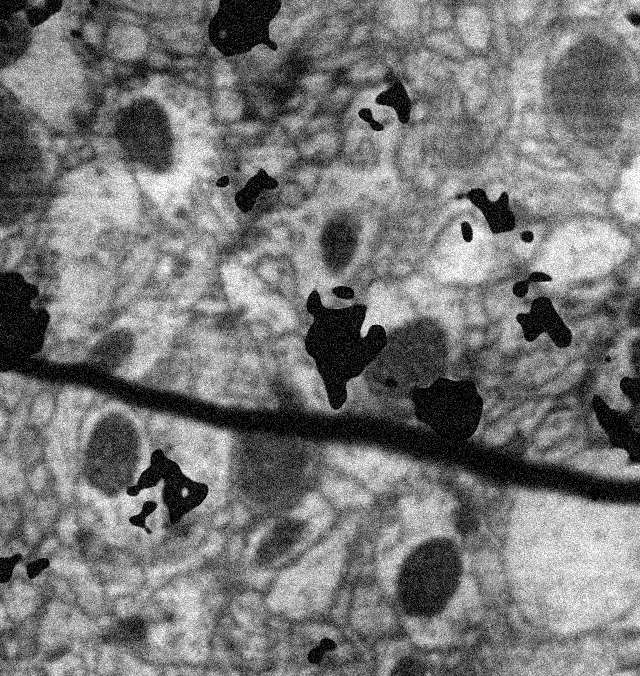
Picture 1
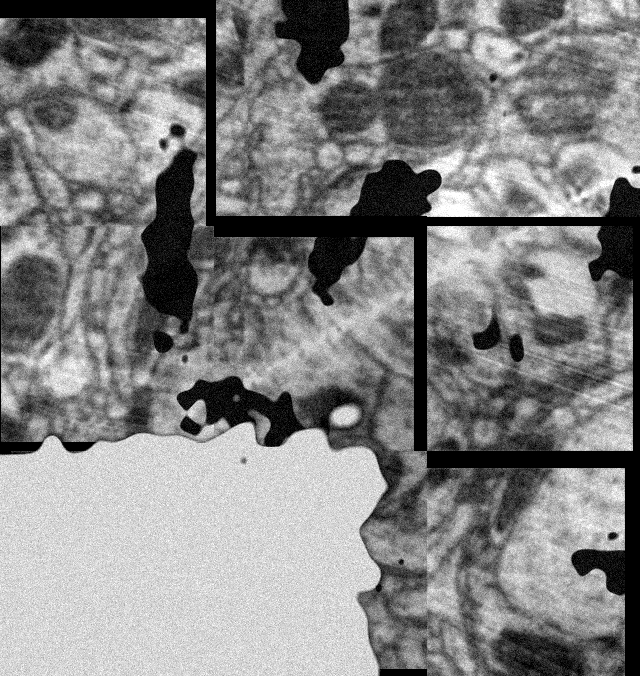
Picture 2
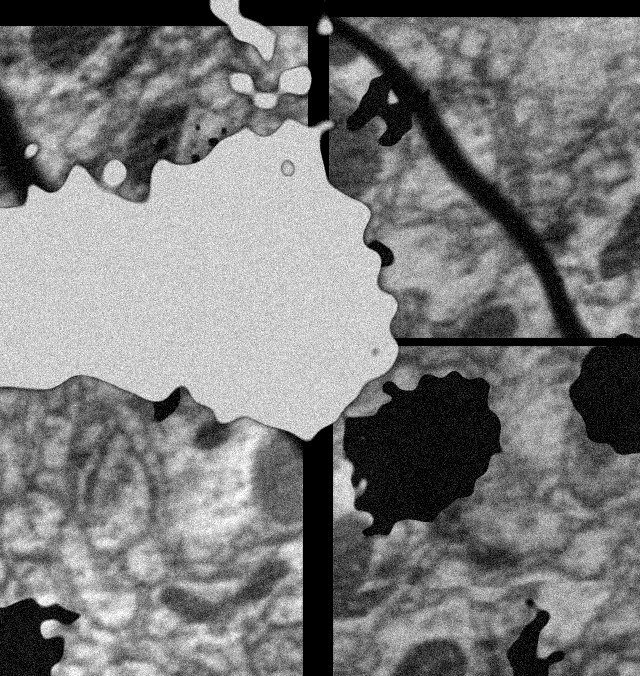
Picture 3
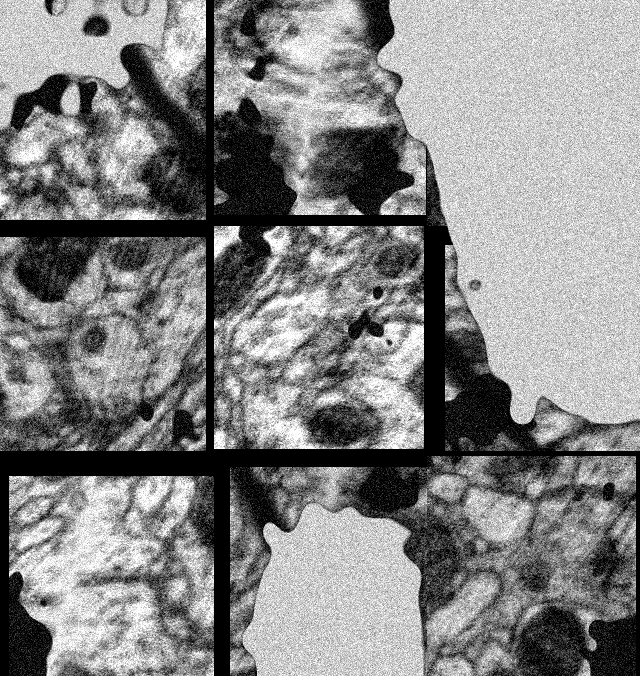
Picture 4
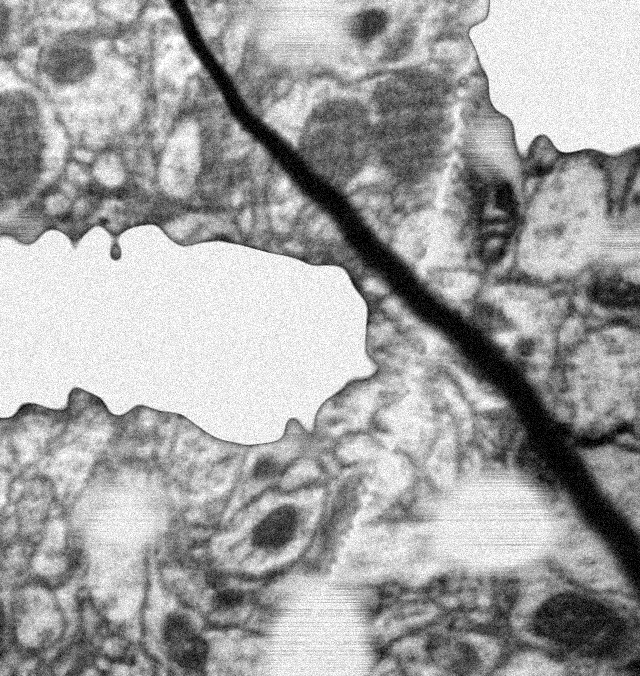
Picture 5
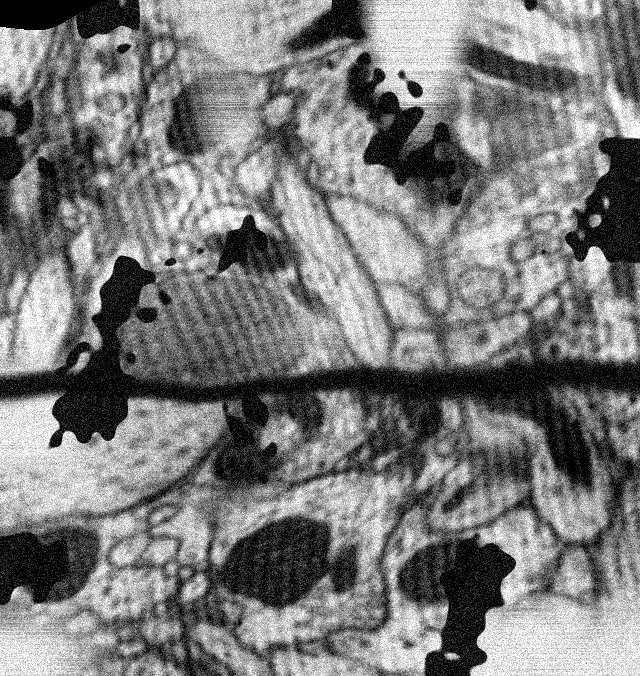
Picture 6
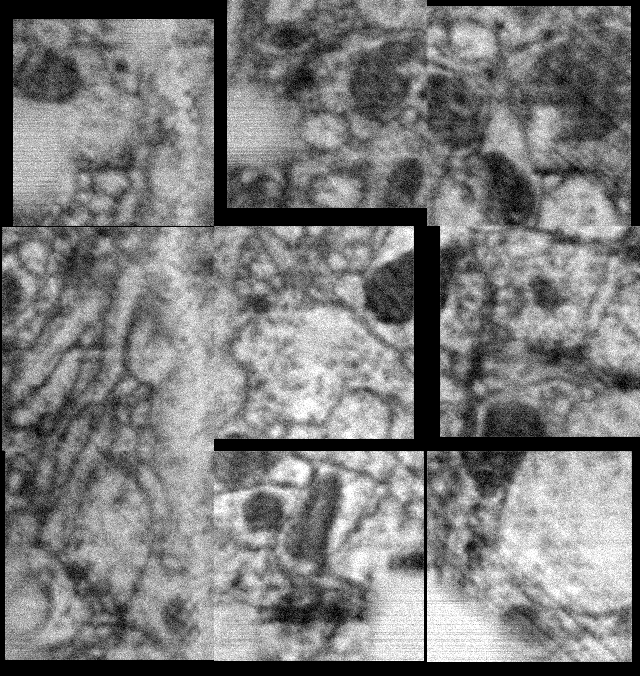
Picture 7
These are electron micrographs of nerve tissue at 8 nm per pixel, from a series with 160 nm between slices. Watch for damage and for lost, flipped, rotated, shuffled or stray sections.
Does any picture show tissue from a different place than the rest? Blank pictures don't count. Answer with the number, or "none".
6

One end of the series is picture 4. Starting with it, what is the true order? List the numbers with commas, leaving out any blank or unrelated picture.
4, 2, 5, 7, 1, 3

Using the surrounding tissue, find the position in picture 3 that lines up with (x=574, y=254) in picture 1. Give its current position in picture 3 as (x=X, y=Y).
(x=577, y=588)

